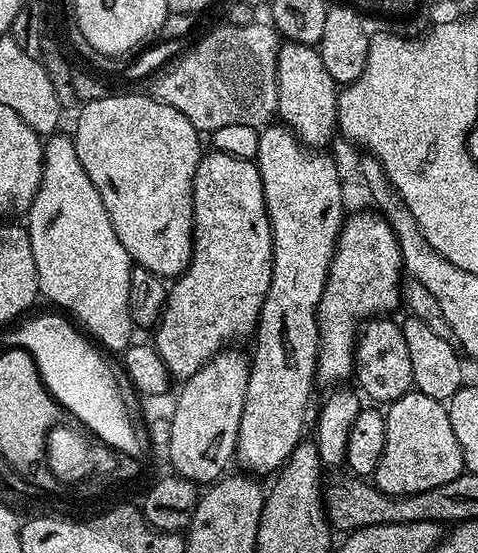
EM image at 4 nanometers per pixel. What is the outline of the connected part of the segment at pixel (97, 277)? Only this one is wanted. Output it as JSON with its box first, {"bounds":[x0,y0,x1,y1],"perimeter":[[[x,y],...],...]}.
{"bounds":[25,132,133,352],"perimeter":[[[63,132],[46,139],[43,147],[41,184],[37,188],[33,204],[26,212],[25,225],[33,248],[33,264],[37,264],[40,295],[44,299],[47,297],[55,305],[52,307],[70,315],[100,347],[108,346],[111,350],[122,352],[132,345],[133,323],[129,316],[129,284],[133,263],[128,258],[121,240],[117,240],[117,232],[113,232],[109,212],[105,212],[105,204],[93,180],[89,180],[77,156],[74,141],[68,135],[66,138]]]}

